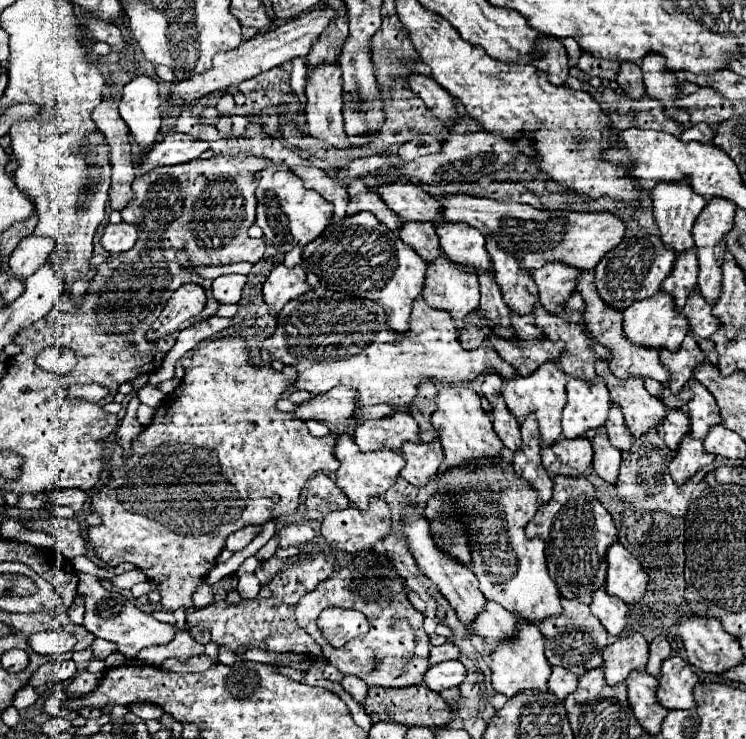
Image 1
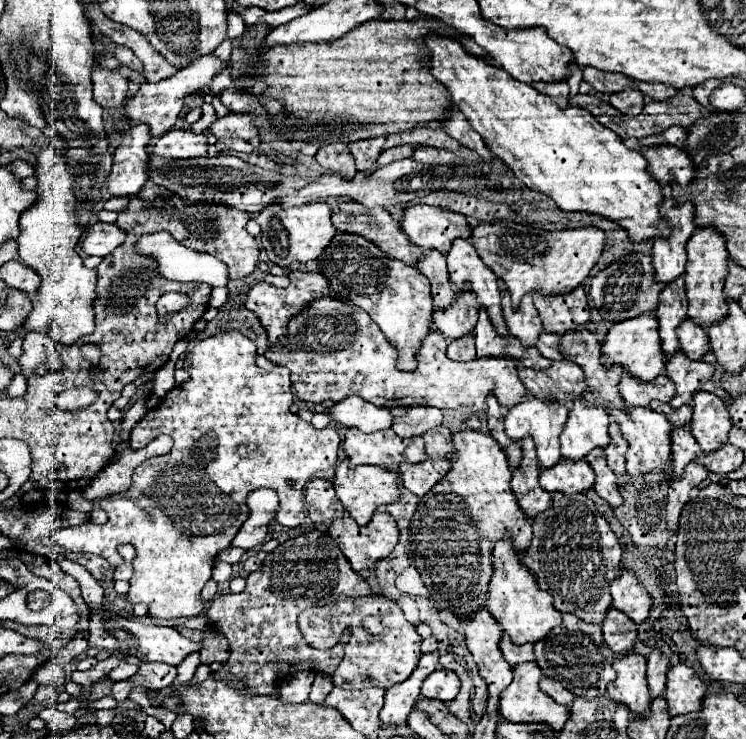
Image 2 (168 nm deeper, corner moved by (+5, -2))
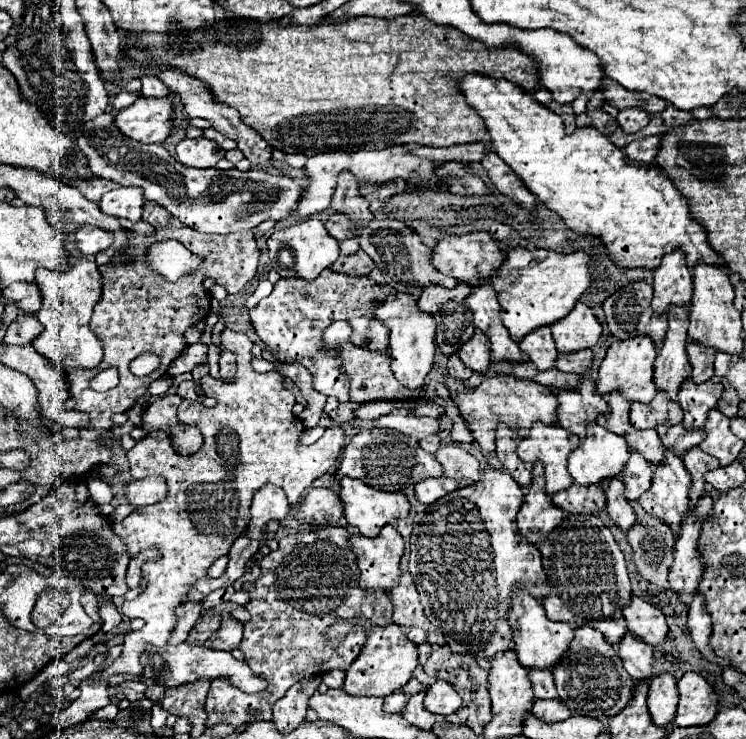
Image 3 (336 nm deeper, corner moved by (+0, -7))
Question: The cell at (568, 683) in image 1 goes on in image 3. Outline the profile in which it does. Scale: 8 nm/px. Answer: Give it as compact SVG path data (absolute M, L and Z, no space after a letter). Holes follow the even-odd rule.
M550 698L550 700L534 700L532 706L534 714L538 714L538 718L544 718L546 722L554 722L554 720L566 720L570 716L570 710L564 702L560 702L560 698Z

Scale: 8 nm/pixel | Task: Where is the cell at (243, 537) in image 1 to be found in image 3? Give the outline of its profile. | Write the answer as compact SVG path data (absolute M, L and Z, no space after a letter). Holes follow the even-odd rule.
M264 486L254 494L252 508L250 508L252 518L244 536L258 542L266 540L266 532L264 532L266 524L272 520L282 522L288 516L288 512L290 512L290 506L284 490L278 486Z

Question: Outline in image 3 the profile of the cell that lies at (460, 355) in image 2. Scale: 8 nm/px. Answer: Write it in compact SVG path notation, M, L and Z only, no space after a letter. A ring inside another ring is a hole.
M452 354L452 356L448 358L446 370L448 370L448 374L450 374L450 376L460 378L460 380L468 380L468 378L472 376L472 370L470 370L462 360L460 360L460 356L458 356L458 354Z

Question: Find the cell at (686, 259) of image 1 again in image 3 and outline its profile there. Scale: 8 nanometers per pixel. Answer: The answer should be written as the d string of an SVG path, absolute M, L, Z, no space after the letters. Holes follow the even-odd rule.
M670 306L668 312L668 332L658 350L658 358L654 362L654 382L658 390L664 390L668 398L676 400L678 386L690 378L690 362L686 356L686 326L688 326L690 310L688 306Z

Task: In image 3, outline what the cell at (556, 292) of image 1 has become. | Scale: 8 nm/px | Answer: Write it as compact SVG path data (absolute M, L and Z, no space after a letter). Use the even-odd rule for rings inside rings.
M578 302L568 316L564 316L560 322L554 322L550 328L558 352L592 348L602 334L602 324L594 316L592 308L582 302Z

